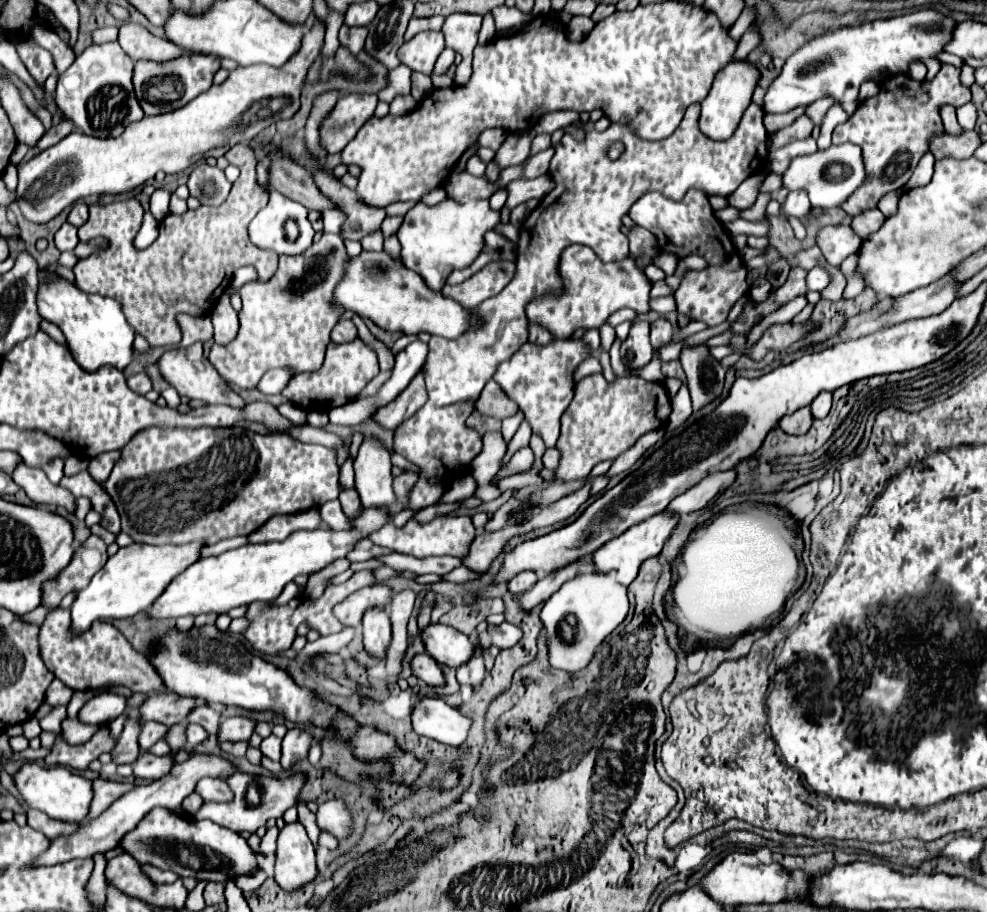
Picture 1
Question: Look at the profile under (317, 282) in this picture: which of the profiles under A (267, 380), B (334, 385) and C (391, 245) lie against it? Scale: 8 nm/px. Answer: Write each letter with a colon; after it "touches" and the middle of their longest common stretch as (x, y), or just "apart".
A: touches (272, 369)
B: touches (321, 364)
C: apart

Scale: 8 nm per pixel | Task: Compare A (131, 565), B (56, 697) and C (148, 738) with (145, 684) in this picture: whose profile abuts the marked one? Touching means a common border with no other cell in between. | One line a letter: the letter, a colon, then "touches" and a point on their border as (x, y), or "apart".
A: touches (84, 631)
B: touches (64, 683)
C: apart

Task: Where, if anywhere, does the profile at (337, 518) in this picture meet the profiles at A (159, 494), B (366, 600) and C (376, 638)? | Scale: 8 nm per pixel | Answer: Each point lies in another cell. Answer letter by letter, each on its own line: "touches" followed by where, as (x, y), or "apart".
A: touches (327, 502)
B: apart
C: apart

